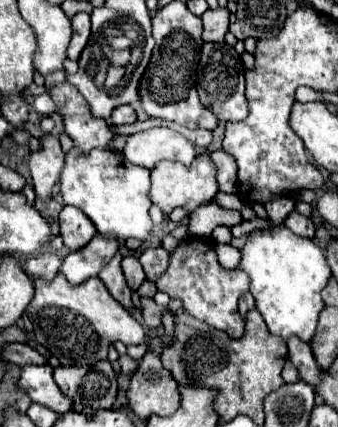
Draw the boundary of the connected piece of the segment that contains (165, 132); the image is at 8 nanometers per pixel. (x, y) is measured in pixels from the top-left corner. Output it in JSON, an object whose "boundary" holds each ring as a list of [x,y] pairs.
{"boundary":[[[152,127],[126,137],[122,155],[140,167],[152,169],[158,161],[170,159],[184,165],[192,163],[196,157],[194,145],[178,131],[170,127]]]}

